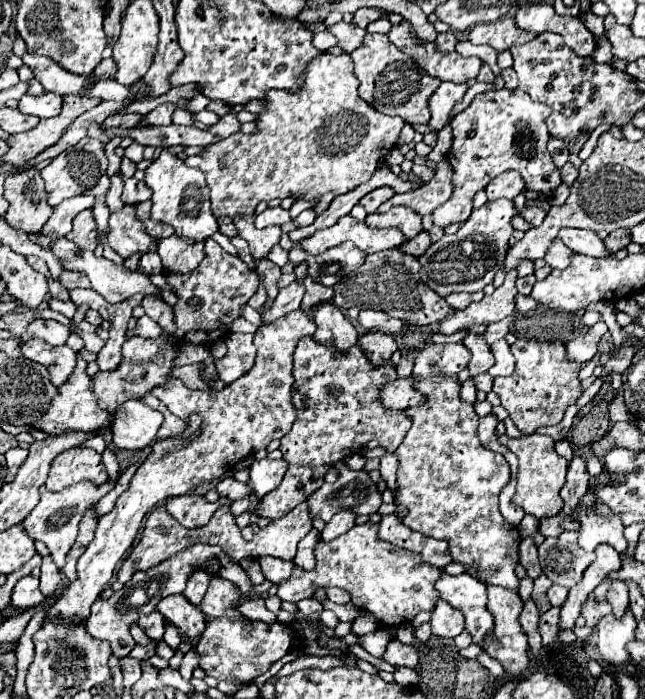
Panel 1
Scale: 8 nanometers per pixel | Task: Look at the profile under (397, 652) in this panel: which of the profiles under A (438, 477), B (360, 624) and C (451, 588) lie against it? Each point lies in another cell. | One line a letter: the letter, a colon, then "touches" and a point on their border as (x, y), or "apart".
A: apart
B: apart
C: apart

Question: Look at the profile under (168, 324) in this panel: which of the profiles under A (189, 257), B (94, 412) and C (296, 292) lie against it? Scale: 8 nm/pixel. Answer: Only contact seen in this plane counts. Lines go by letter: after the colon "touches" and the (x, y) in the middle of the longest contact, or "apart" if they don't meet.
A: apart
B: apart
C: apart

